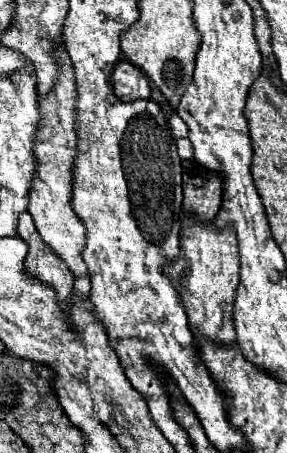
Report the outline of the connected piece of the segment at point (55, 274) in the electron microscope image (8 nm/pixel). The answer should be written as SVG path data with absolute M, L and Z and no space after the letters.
M27 211L19 217L19 237L29 247L29 253L25 257L25 273L45 285L51 285L57 293L57 303L63 307L63 313L69 315L69 297L73 291L75 277L69 267L51 251L51 247L43 243Z

